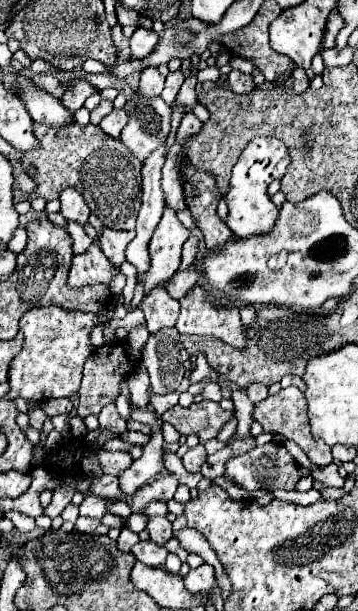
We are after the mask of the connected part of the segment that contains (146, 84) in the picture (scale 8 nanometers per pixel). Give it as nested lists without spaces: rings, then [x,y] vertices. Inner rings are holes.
[[[146,68],[146,70],[142,70],[142,78],[140,78],[140,94],[144,96],[144,98],[156,98],[156,96],[160,96],[160,92],[162,92],[162,88],[164,88],[164,78],[158,74],[158,68]]]

